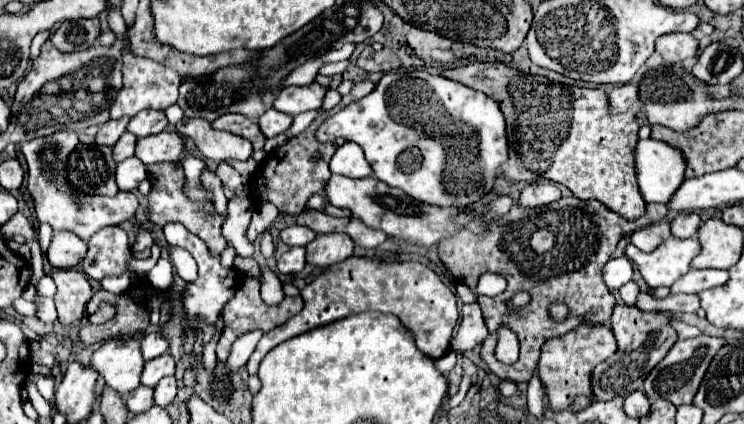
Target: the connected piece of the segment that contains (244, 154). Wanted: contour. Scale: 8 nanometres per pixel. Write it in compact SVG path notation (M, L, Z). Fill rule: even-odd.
M182 117L176 123L176 131L192 139L198 147L198 151L208 159L208 161L226 161L226 159L236 159L236 161L246 161L252 155L252 145L240 135L228 133L228 131L218 131L212 127L210 121L206 119L190 119Z

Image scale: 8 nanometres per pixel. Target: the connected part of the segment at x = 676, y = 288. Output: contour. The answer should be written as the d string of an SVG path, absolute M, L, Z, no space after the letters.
M690 269L686 275L682 275L672 287L672 293L700 293L712 287L718 287L728 281L728 271L718 269Z

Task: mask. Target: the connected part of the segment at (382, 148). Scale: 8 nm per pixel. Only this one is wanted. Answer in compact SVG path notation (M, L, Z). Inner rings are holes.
M412 71L412 73L386 73L378 83L376 83L376 89L362 97L360 101L354 101L350 103L348 107L340 109L338 113L334 113L332 117L328 117L314 133L314 137L320 141L320 143L330 143L338 137L344 137L346 141L354 141L362 147L364 155L366 155L366 161L370 163L374 175L384 181L386 185L390 187L398 187L402 189L406 195L410 195L412 199L420 201L420 203L428 203L428 205L436 205L436 207L468 207L468 205L474 205L478 203L484 195L492 193L492 187L496 183L496 177L498 177L498 169L500 165L508 159L508 139L506 139L506 121L504 121L504 115L500 111L500 107L496 105L494 99L490 99L488 95L480 93L480 91L474 91L466 85L460 85L458 81L452 81L452 79L446 79L442 75L432 75L432 73L426 73L426 71ZM464 131L466 131L466 141L474 141L474 153L458 153L458 145L454 145L454 141L458 141L458 137L464 137ZM408 149L418 149L422 159L400 159L400 153L408 151Z

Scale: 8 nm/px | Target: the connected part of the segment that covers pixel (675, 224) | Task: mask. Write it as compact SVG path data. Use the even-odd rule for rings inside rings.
M678 213L678 217L670 223L672 225L672 235L678 239L688 239L694 237L702 225L700 215L696 213Z

